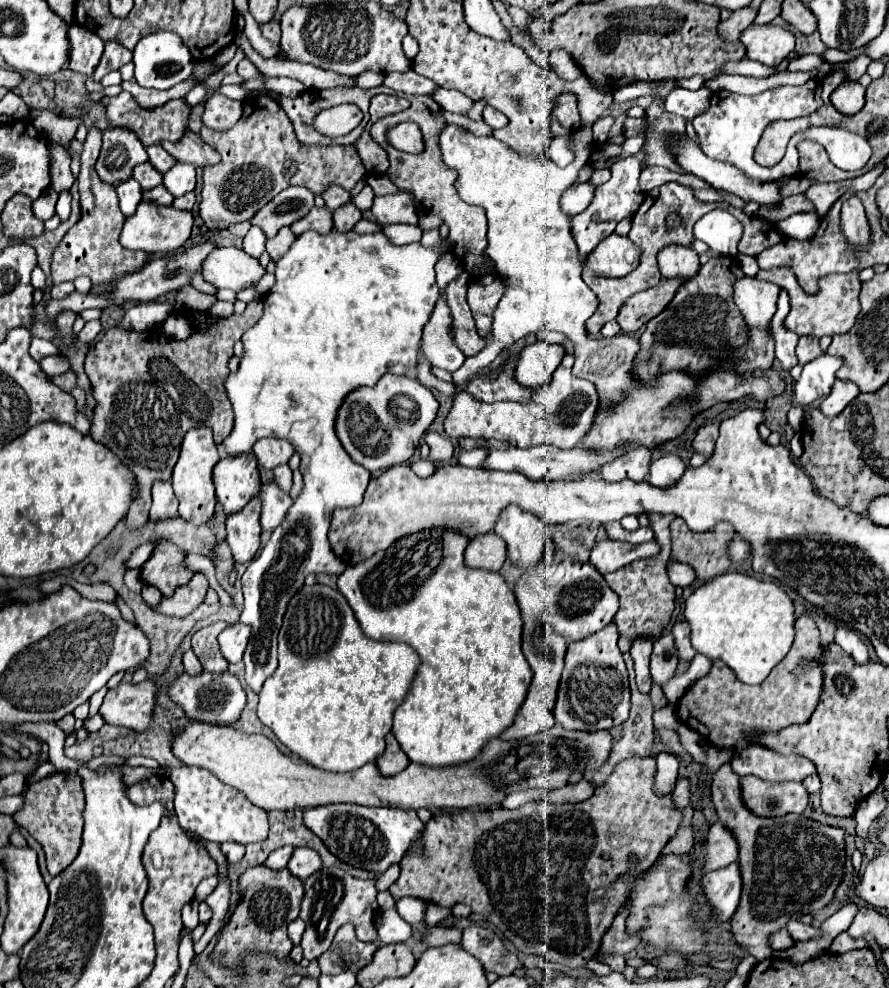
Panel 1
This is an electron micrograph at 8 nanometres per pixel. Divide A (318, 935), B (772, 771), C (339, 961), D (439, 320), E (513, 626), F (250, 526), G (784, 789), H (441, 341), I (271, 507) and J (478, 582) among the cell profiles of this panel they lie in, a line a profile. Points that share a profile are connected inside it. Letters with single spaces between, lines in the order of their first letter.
A
B
C
D H
E J
F
G
I

